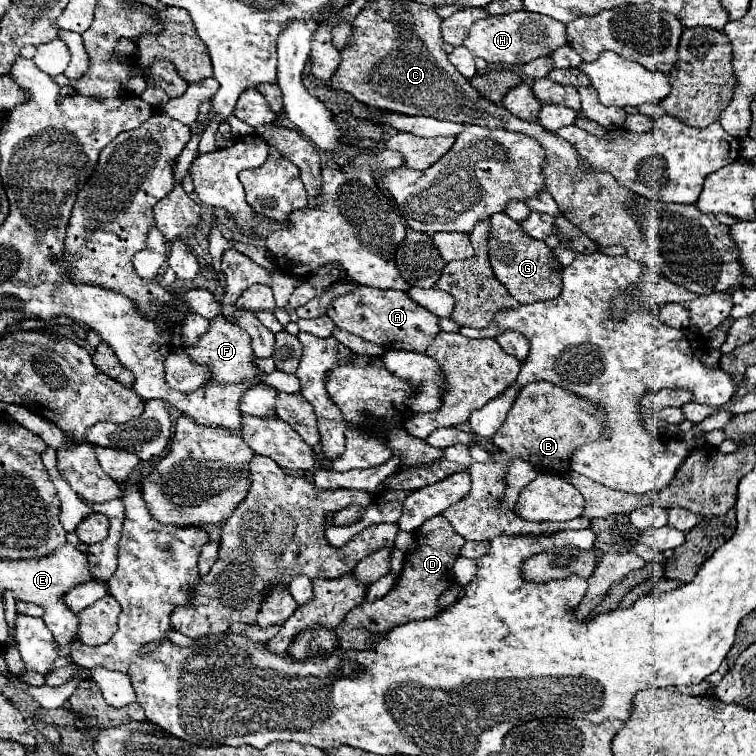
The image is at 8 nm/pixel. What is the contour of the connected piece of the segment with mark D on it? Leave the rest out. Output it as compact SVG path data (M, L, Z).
M433 516L423 526L419 526L413 536L419 542L419 548L411 552L405 558L405 568L401 572L401 580L397 586L389 592L389 596L383 596L375 602L363 602L355 606L343 622L337 626L339 630L339 644L343 648L369 648L375 638L383 638L383 634L393 628L393 624L407 624L411 620L421 618L433 618L439 614L437 598L455 584L453 576L453 562L457 560L459 548L465 544L465 540L453 530L447 518Z

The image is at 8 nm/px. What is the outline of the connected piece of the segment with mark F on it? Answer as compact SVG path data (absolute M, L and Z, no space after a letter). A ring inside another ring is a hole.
M219 316L217 320L211 320L211 328L199 338L199 342L191 348L187 348L187 352L193 356L193 360L197 364L205 364L207 368L211 368L213 372L213 382L219 384L229 384L229 382L243 382L249 380L257 374L261 374L259 368L253 366L253 350L251 350L251 338L249 334L239 328L237 324L227 322L223 316Z

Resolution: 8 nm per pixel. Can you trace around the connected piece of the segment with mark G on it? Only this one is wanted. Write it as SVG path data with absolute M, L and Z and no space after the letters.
M505 212L491 216L491 236L489 236L489 260L491 268L509 294L521 304L551 300L561 292L561 264L543 240L527 236L519 222L505 216Z

